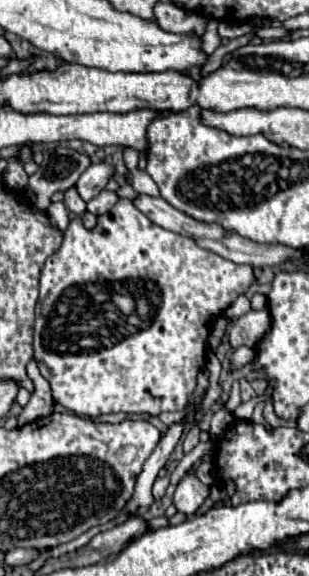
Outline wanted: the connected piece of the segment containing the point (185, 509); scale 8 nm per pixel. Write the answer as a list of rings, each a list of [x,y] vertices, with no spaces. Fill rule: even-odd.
[[[186,473],[174,491],[174,505],[178,511],[186,515],[194,515],[208,495],[210,489],[196,475]]]

